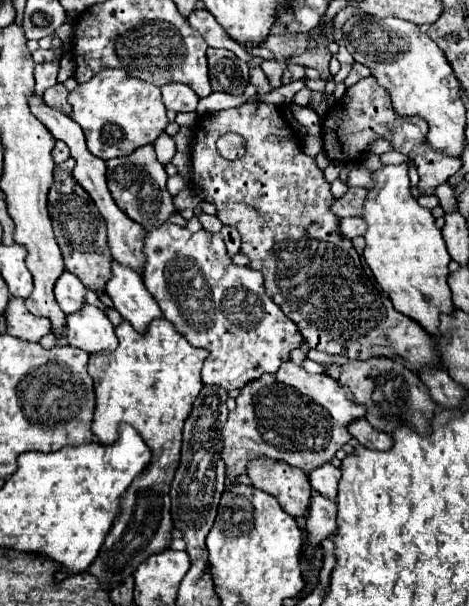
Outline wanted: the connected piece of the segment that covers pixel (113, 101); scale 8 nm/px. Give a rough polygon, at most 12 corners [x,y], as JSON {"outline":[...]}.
{"outline":[[118,69],[68,95],[104,161],[168,125],[160,87]]}

